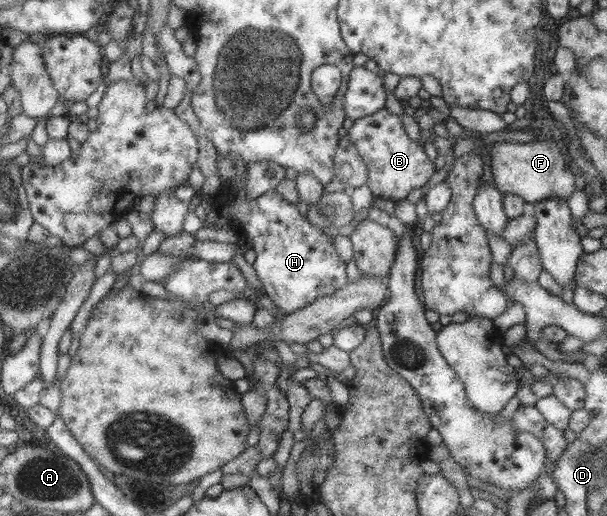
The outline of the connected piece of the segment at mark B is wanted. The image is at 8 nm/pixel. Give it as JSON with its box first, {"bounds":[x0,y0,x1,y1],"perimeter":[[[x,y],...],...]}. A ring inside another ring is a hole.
{"bounds":[344,108,436,200],"perimeter":[[[385,108],[369,116],[356,118],[348,131],[344,132],[357,149],[367,168],[366,185],[374,198],[403,200],[409,190],[421,187],[436,172],[420,145],[407,137],[401,119]]]}

